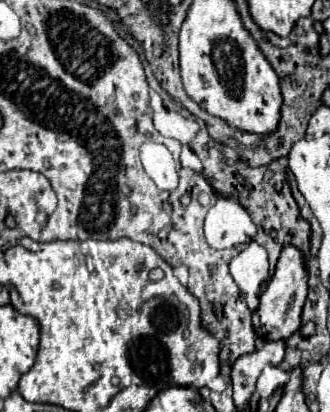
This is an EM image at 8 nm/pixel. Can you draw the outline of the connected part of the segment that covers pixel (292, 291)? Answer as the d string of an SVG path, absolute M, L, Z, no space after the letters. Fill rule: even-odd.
M286 246L278 258L274 276L270 278L266 290L260 296L260 324L262 324L262 340L288 340L302 326L302 306L308 294L308 274L304 270L302 254L294 246Z

